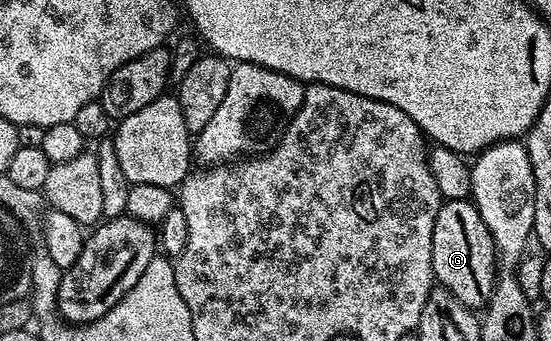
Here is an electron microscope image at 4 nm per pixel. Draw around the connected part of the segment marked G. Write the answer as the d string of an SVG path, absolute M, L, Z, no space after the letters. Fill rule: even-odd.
M468 199L445 200L442 203L435 218L431 262L434 281L455 294L463 306L481 310L488 305L499 271L497 248L476 204Z

